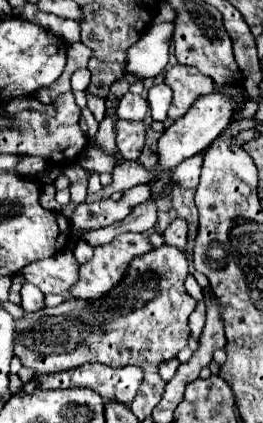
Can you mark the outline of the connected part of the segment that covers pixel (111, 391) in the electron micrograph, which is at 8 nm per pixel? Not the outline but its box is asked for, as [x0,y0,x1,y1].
[34,364,144,404]

